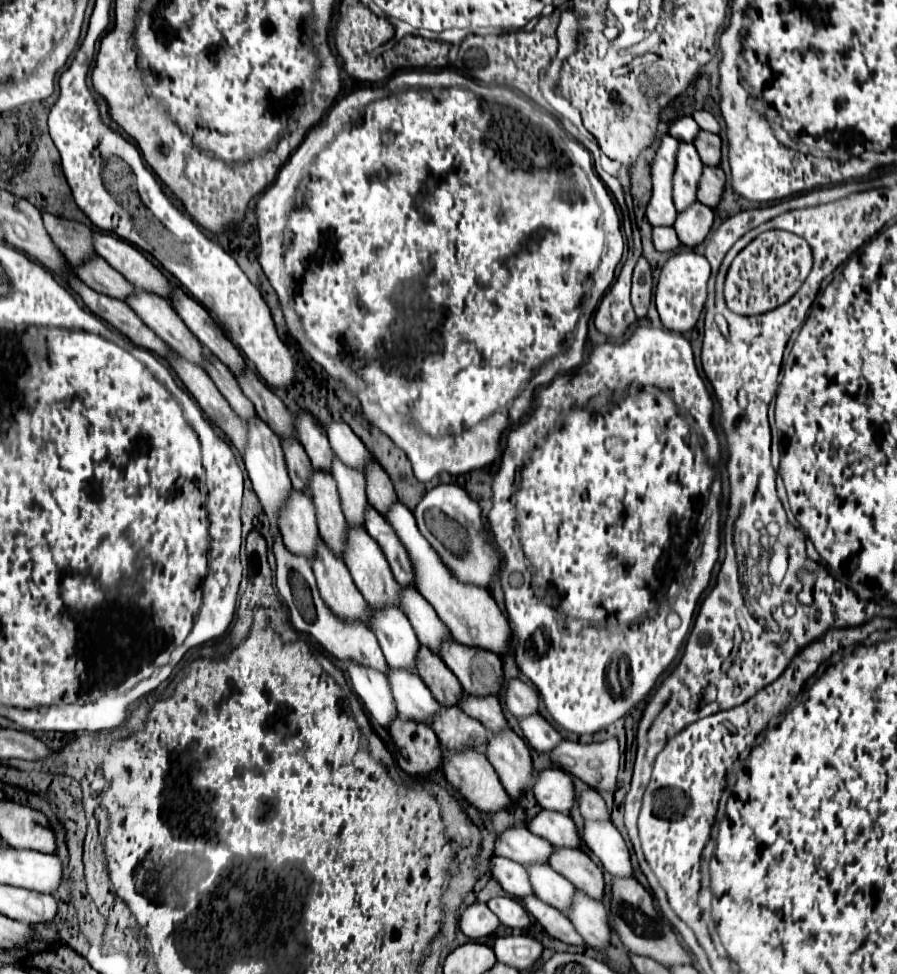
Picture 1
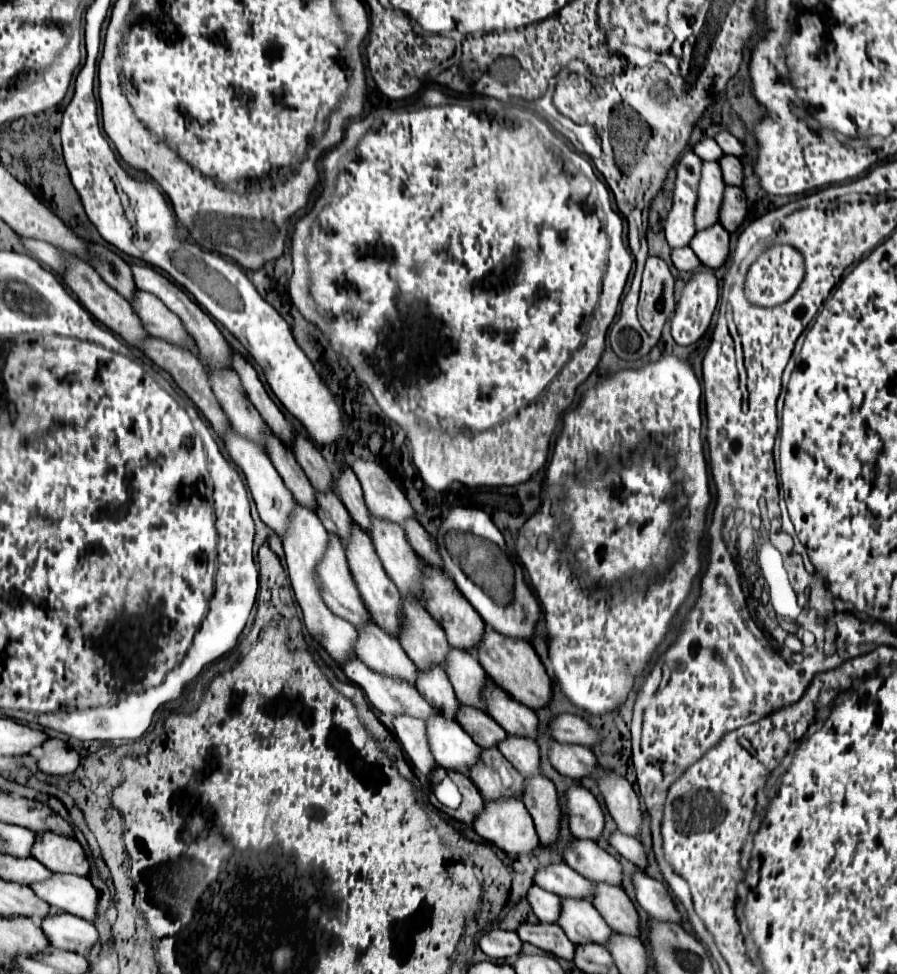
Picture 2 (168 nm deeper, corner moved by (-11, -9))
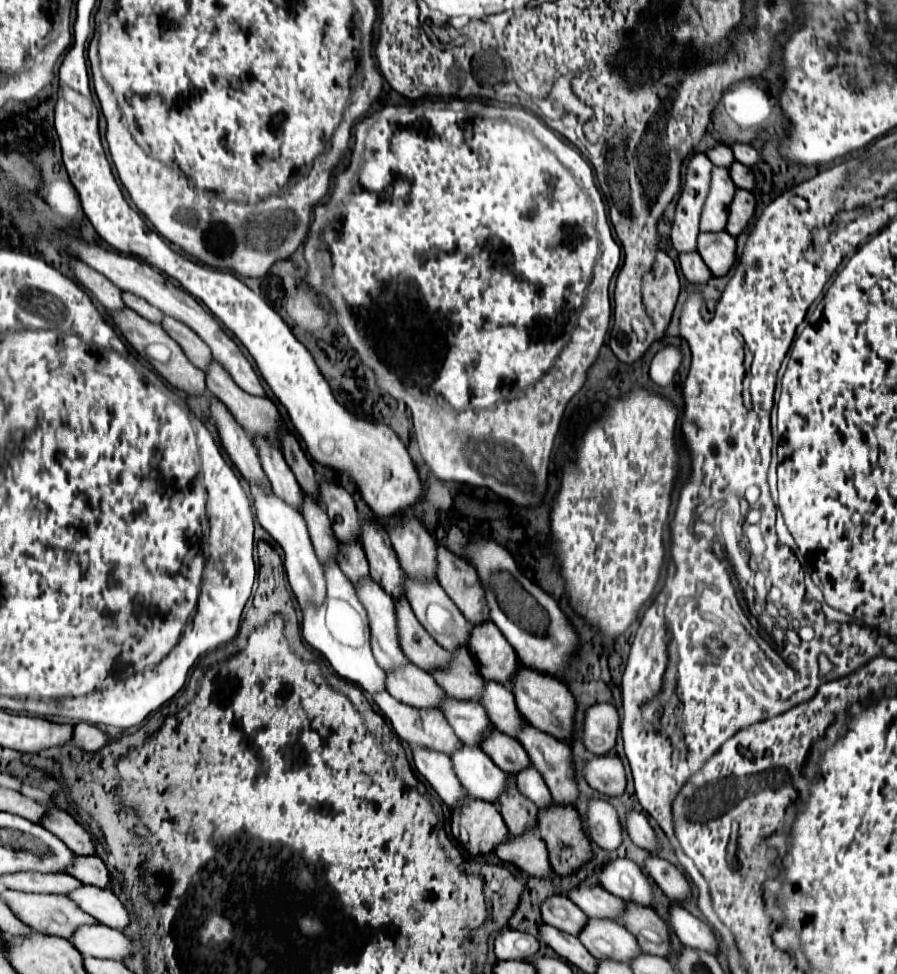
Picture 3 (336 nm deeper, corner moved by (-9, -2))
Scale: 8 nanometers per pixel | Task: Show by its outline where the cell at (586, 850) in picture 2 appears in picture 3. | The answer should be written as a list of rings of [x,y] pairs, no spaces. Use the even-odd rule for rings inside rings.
[[[610,859],[598,871],[598,881],[604,889],[624,901],[636,901],[640,905],[652,903],[652,887],[644,871],[630,859]]]

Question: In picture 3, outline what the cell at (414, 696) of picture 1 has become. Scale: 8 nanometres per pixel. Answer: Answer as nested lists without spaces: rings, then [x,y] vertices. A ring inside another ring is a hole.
[[[460,743],[460,747],[450,755],[450,761],[470,797],[498,805],[498,795],[508,785],[506,773],[498,769],[480,747],[468,747],[466,743]]]

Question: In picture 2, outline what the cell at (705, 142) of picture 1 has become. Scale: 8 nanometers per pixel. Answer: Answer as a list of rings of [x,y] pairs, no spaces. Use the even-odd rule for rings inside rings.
[[[722,156],[720,166],[724,172],[724,182],[728,186],[742,186],[744,172],[742,172],[742,162],[736,156]]]

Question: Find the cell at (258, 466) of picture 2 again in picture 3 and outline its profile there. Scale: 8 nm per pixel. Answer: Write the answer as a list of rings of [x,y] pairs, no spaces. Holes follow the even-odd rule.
[[[252,483],[250,485],[250,493],[254,499],[254,511],[258,517],[258,523],[278,541],[278,545],[284,549],[284,569],[290,581],[290,587],[300,603],[300,607],[304,609],[308,601],[314,601],[316,605],[322,603],[324,595],[326,595],[326,587],[324,587],[324,577],[322,577],[322,567],[318,563],[318,557],[314,553],[308,529],[306,529],[306,521],[302,517],[302,513],[298,513],[298,509],[294,509],[294,505],[286,505],[286,501],[278,499],[278,495],[274,493],[272,485],[262,485],[262,483]]]

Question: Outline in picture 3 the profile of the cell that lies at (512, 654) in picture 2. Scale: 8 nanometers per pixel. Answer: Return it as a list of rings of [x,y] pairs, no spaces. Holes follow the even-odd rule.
[[[520,663],[516,675],[510,681],[510,691],[516,697],[518,711],[524,715],[524,719],[530,725],[534,725],[538,729],[544,729],[546,733],[552,733],[556,739],[568,739],[570,737],[572,725],[574,725],[576,703],[574,703],[572,693],[568,691],[568,687],[562,681]]]

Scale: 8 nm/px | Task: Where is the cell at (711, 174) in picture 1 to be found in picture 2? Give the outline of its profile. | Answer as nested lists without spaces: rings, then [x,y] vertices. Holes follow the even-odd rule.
[[[726,186],[726,194],[720,210],[720,224],[728,232],[736,232],[738,226],[744,222],[746,212],[748,212],[748,204],[746,204],[744,190],[736,186]]]

